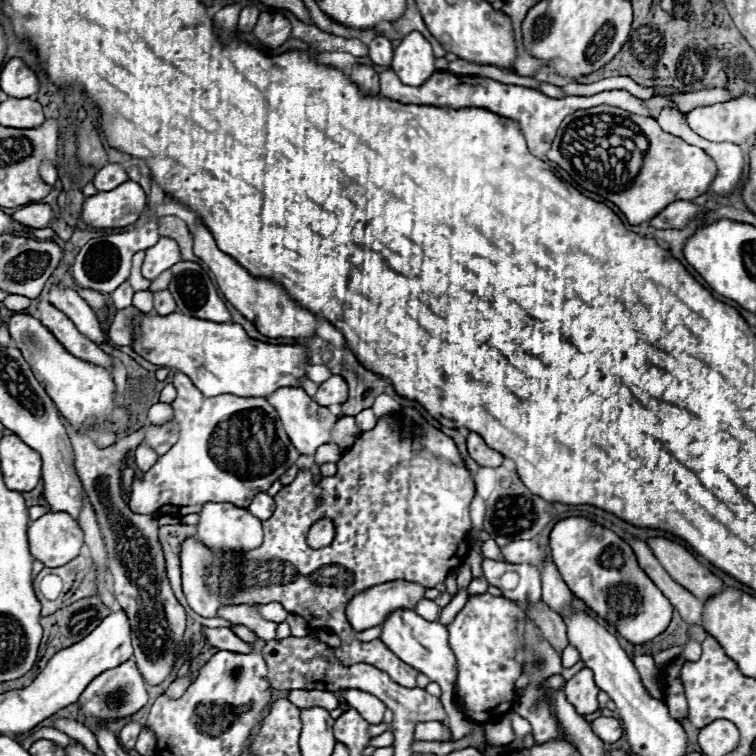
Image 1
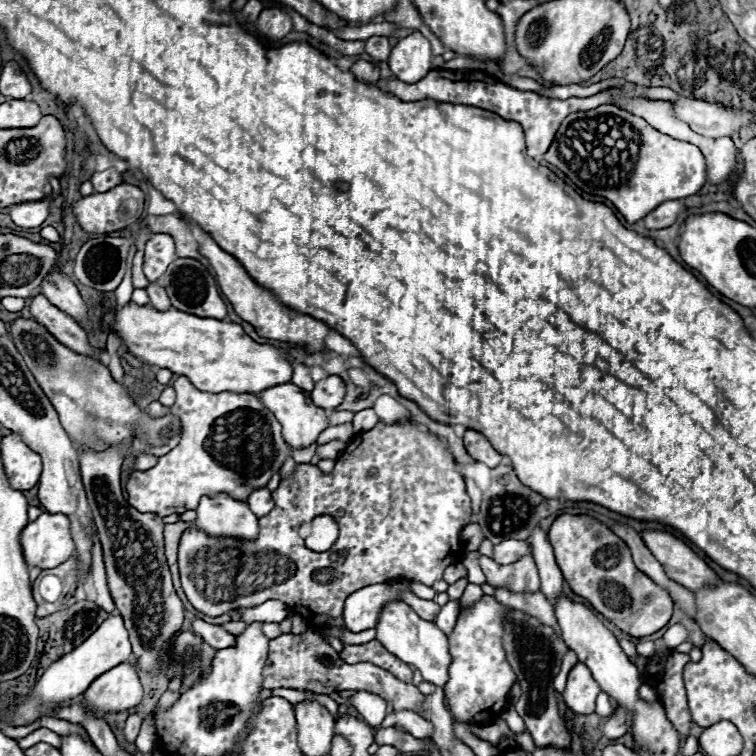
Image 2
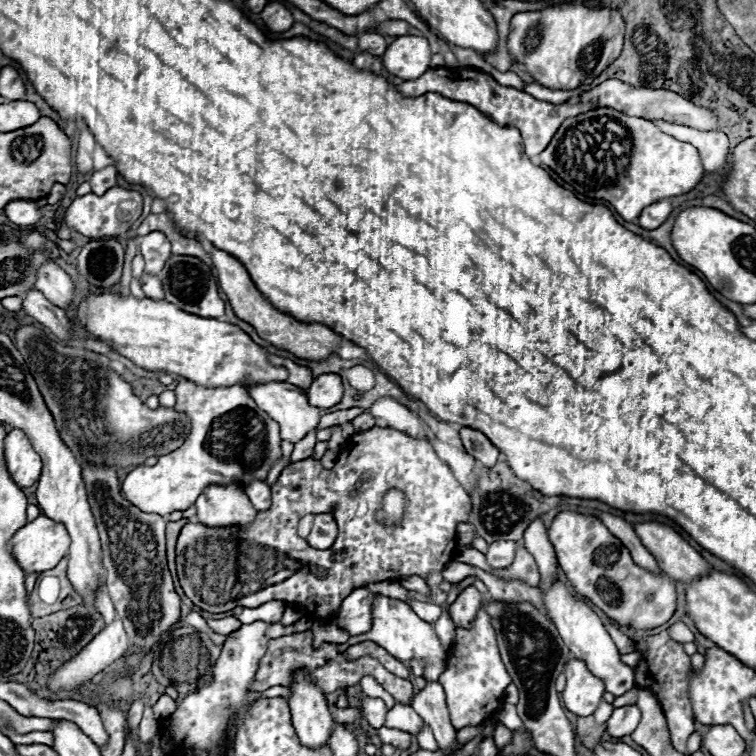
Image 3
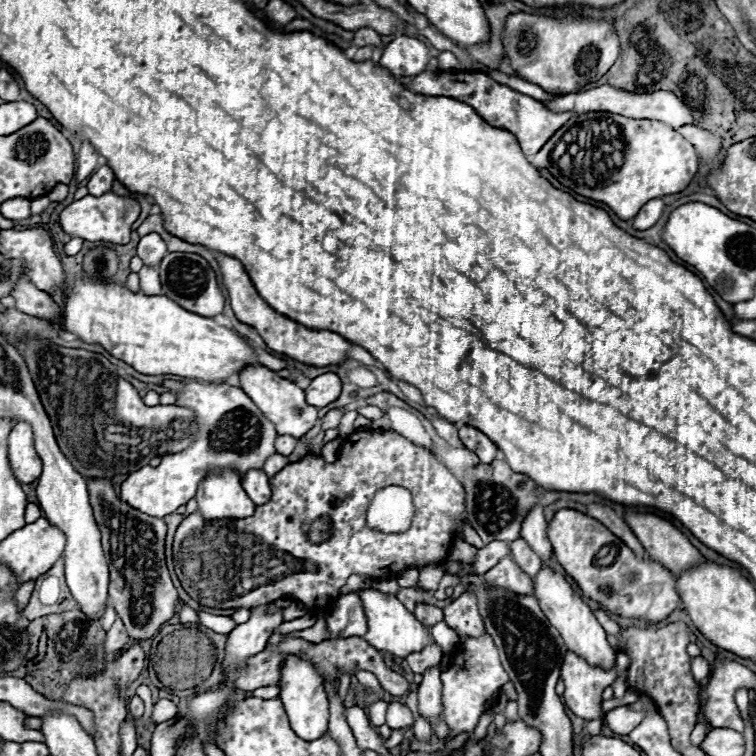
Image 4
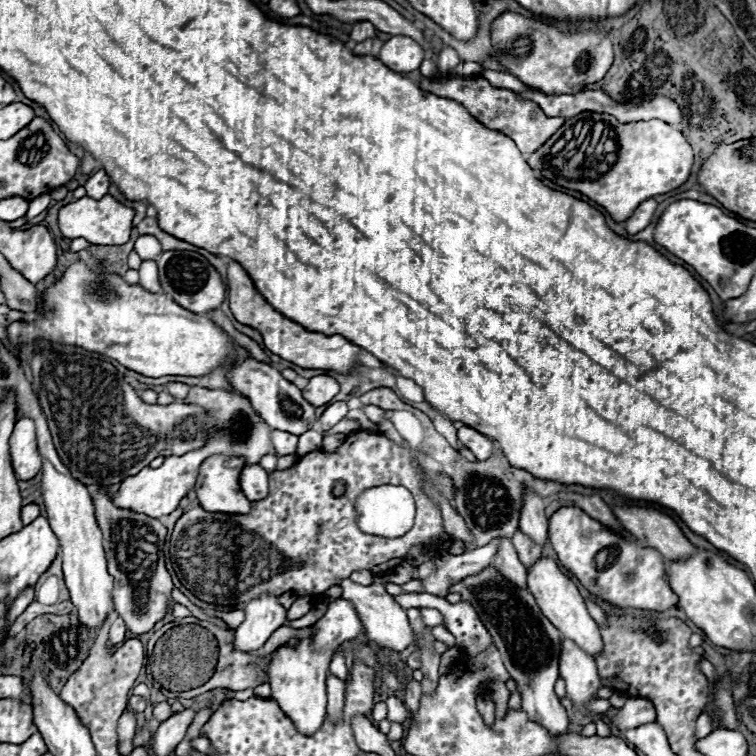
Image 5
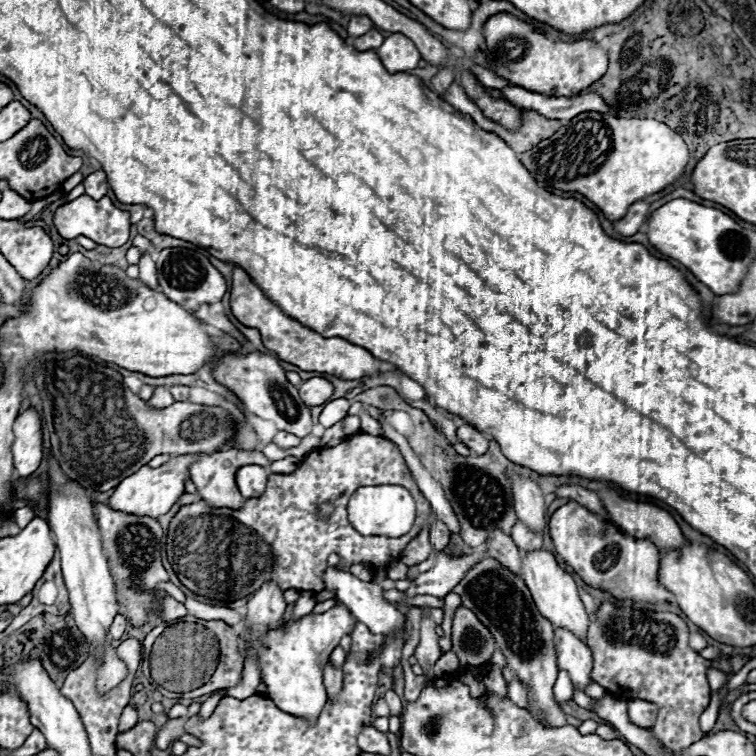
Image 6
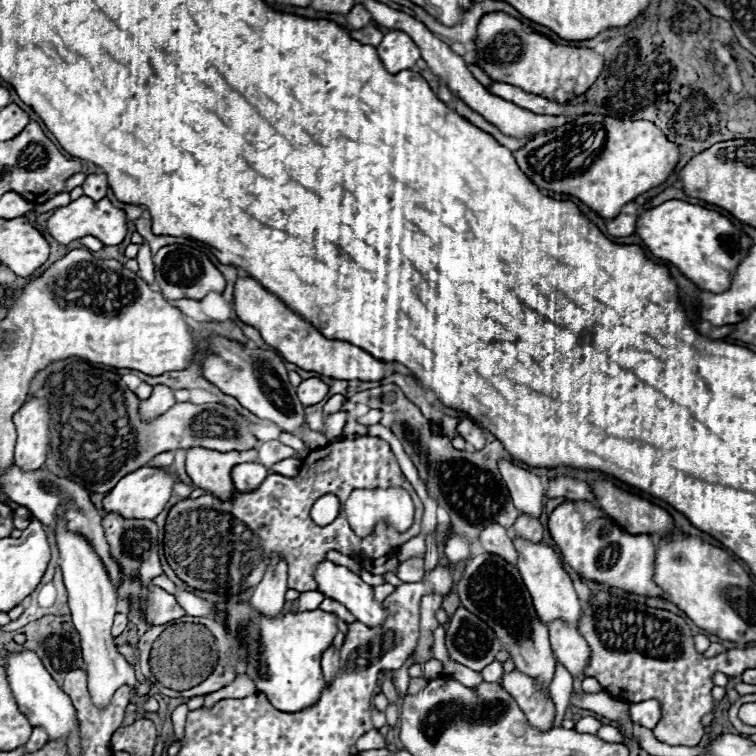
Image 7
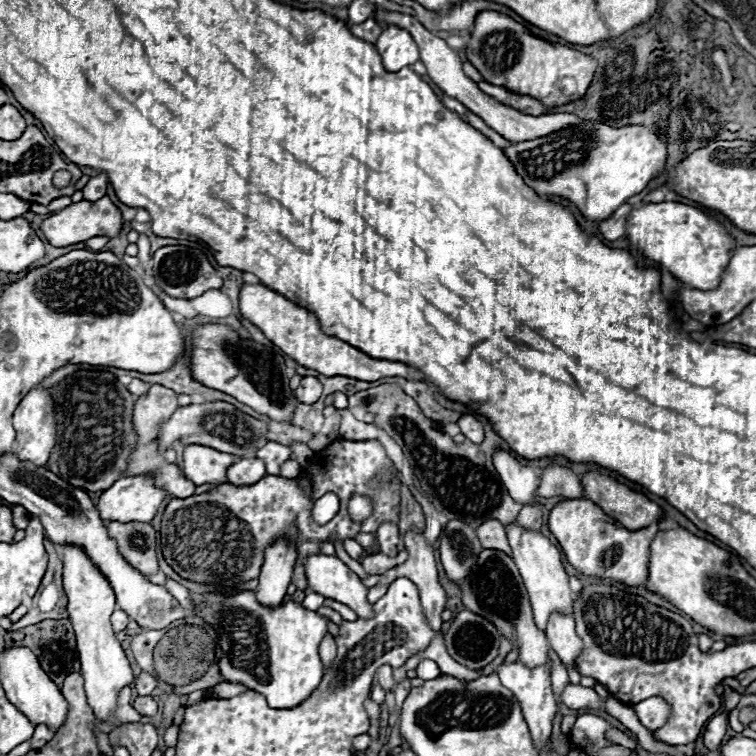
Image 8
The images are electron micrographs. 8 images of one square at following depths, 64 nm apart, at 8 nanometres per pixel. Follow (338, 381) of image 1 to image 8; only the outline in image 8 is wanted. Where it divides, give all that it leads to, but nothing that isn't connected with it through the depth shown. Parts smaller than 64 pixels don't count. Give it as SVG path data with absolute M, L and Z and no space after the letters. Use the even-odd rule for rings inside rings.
M314 376L302 378L300 386L296 388L298 402L302 402L302 404L314 404L320 396L322 396L322 384L320 384L320 380L314 378Z

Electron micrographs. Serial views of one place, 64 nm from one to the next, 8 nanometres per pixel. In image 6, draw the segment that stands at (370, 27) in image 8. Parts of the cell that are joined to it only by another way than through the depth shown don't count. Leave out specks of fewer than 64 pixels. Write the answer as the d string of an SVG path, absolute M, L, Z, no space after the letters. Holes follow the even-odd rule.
M370 30L368 34L364 34L360 38L354 38L354 46L360 52L364 52L364 50L378 50L382 42L384 42L384 36L378 30Z

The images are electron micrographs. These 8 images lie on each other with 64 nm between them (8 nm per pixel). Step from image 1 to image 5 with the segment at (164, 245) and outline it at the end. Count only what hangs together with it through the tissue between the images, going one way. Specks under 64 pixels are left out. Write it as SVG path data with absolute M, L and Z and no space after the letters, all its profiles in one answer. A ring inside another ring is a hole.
M150 234L140 236L140 238L136 240L136 244L134 244L134 250L138 252L138 256L140 256L142 260L156 260L156 258L162 254L160 242L158 242L154 236L150 236Z

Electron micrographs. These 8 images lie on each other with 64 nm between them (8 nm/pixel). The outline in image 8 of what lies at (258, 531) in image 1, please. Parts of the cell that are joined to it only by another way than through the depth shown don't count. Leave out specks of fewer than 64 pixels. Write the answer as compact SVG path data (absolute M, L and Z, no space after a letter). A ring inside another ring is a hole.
M190 444L184 448L184 474L196 486L226 484L226 470L238 460L242 460L242 456L224 454L208 446Z

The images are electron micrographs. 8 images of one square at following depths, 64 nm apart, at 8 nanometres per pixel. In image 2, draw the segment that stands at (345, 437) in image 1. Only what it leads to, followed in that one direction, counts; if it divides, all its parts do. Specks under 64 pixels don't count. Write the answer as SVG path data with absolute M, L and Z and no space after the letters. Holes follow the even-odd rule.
M344 422L344 424L338 424L338 426L330 426L320 434L318 438L318 444L325 444L332 440L342 440L342 442L350 442L352 438L356 436L354 428L352 428L352 422Z

